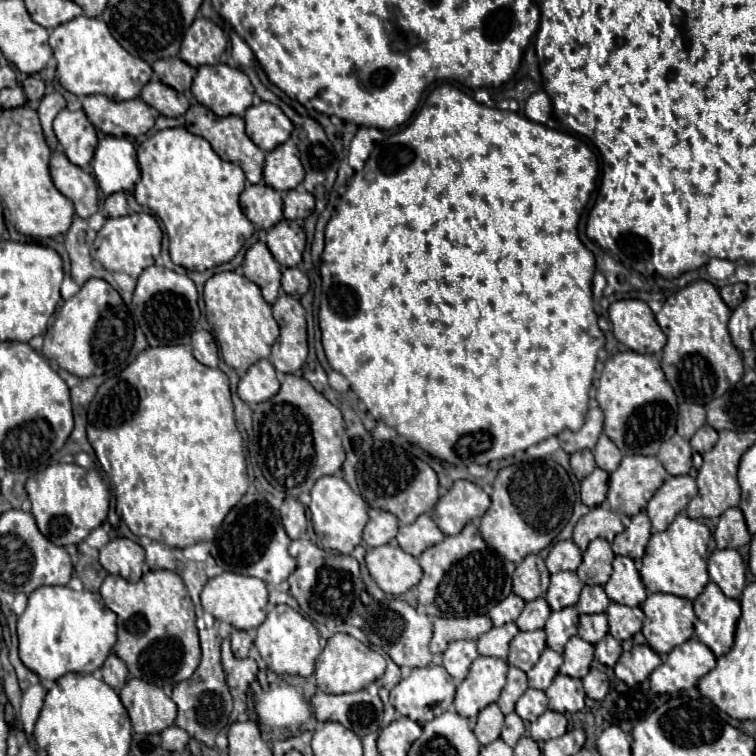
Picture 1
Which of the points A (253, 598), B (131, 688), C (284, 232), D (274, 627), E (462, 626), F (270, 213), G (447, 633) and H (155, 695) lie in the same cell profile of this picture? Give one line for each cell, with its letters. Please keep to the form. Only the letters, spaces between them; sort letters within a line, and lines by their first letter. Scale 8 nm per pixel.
A
B H
C
D
E G
F

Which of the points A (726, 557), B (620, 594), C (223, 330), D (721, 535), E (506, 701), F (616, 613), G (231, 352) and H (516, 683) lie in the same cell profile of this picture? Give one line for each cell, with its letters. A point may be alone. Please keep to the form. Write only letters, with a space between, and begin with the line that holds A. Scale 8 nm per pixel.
A
B
C G
D
E H
F

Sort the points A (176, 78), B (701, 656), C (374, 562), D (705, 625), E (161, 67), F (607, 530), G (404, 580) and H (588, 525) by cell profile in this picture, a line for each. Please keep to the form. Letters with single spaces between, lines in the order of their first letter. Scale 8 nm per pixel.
A E
B
C G
D
F H

